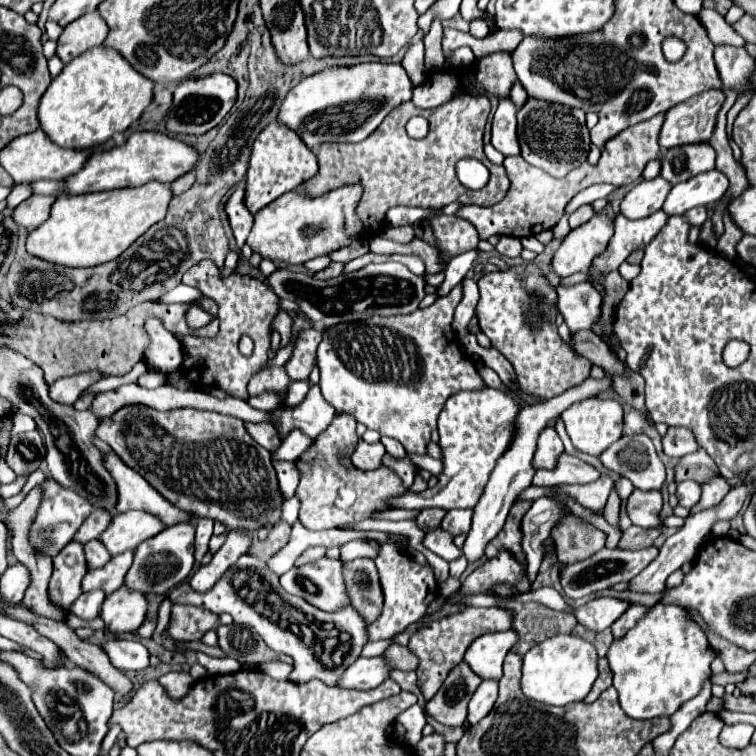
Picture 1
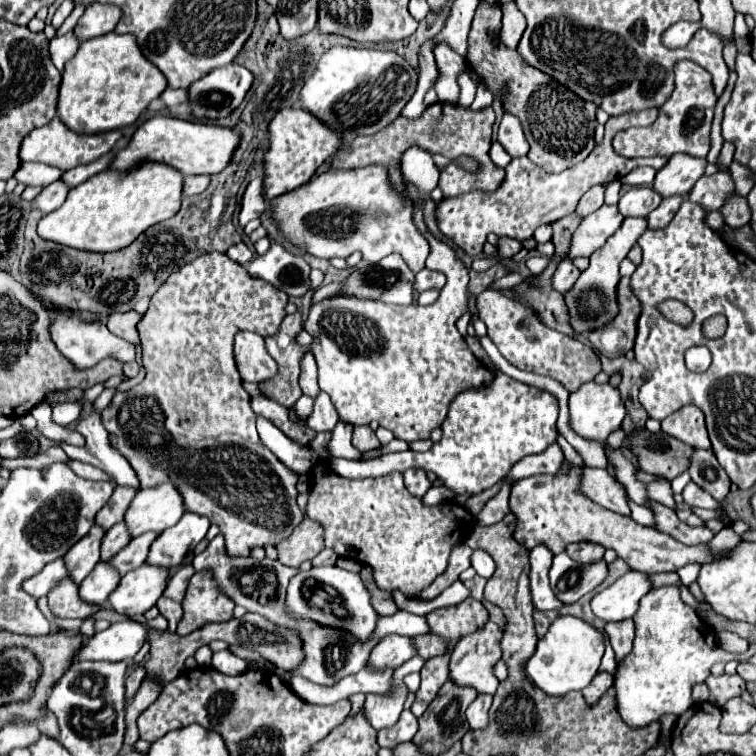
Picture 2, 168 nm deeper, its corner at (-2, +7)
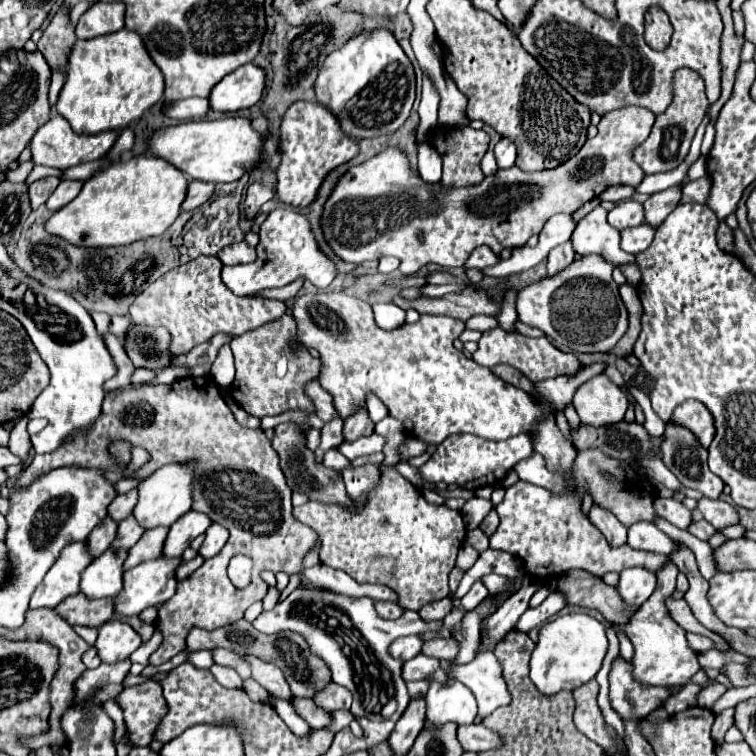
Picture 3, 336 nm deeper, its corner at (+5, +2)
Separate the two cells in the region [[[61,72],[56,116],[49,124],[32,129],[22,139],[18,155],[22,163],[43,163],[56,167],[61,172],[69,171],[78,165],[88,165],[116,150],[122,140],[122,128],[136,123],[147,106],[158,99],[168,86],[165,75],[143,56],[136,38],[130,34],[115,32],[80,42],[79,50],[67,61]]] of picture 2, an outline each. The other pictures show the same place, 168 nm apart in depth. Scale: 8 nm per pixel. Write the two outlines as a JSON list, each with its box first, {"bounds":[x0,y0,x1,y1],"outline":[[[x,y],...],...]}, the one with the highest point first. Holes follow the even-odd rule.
[{"bounds":[56,32,168,134],"outline":[[[115,32],[80,42],[79,50],[67,61],[61,72],[56,116],[68,129],[80,134],[122,130],[136,123],[147,106],[158,99],[168,86],[165,75],[143,56],[137,46],[136,38],[130,34]]]},{"bounds":[19,116,122,172],"outline":[[[58,116],[46,125],[32,129],[20,145],[19,160],[22,163],[38,162],[61,172],[69,171],[78,165],[88,165],[97,161],[110,151],[116,150],[118,143],[122,140],[122,130],[113,130],[95,134],[80,134],[73,132],[60,121]]]}]

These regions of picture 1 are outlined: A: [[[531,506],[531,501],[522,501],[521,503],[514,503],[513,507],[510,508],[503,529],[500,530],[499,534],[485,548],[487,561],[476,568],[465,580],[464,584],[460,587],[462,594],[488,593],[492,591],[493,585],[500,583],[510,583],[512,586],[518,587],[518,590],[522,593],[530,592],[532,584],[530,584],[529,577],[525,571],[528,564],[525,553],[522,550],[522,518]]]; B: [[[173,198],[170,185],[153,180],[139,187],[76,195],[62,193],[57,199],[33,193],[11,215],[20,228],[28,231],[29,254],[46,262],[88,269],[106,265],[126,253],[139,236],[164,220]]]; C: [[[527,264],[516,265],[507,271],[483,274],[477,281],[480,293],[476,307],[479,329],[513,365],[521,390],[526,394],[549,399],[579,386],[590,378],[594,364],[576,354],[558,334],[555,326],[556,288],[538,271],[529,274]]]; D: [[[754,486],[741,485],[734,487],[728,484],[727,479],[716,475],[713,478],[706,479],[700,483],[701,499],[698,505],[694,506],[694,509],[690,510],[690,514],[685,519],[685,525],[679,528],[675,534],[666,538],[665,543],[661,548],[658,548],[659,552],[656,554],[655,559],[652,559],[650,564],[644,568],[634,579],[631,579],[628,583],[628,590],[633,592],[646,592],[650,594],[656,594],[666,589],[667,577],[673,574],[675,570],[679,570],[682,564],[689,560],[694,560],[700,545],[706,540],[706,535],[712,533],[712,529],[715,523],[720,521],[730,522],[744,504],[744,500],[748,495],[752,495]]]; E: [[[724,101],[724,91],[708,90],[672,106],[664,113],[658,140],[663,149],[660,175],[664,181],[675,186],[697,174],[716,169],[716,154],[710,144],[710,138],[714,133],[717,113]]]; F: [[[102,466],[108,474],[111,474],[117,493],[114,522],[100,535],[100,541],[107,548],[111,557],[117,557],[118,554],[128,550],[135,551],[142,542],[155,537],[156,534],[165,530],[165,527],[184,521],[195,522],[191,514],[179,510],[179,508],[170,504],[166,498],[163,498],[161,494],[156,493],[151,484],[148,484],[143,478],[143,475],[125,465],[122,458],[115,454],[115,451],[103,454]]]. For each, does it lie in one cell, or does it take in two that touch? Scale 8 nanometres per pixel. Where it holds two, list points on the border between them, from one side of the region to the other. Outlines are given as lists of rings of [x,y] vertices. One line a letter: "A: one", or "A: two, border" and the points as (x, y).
A: two, border (487, 559), (493, 557), (501, 550), (505, 550), (524, 569)
B: two, border (56, 199), (52, 204), (49, 216), (40, 225), (28, 231)
C: one
D: two, border (732, 489), (718, 504), (696, 510), (691, 515)
E: two, border (709, 143), (678, 145), (663, 150)
F: two, border (115, 513), (131, 509), (145, 510), (150, 513), (156, 513), (166, 526)

